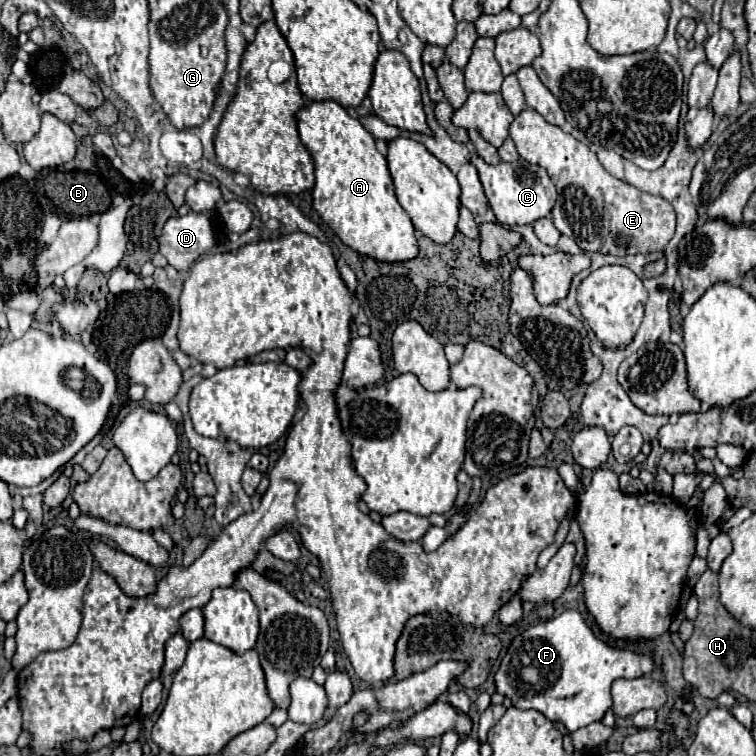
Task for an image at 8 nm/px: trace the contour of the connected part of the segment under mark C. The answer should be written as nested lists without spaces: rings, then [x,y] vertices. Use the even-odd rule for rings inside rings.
[[[474,157],[472,163],[478,169],[480,181],[484,185],[484,193],[490,201],[490,207],[492,207],[498,223],[514,227],[514,225],[534,223],[536,219],[550,215],[554,201],[556,201],[556,187],[540,165],[532,165],[524,159],[512,161],[512,163],[500,161],[498,165],[488,165],[480,157]]]

